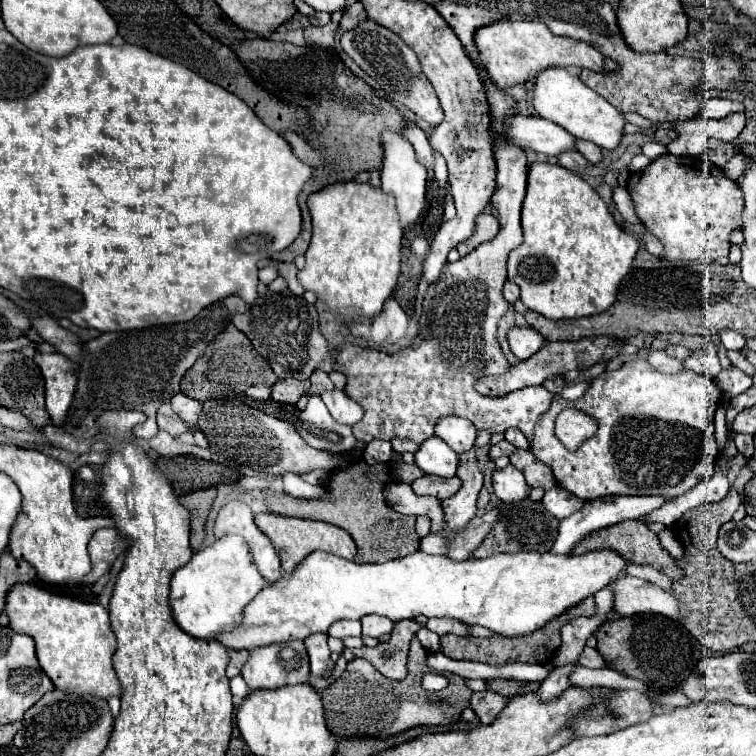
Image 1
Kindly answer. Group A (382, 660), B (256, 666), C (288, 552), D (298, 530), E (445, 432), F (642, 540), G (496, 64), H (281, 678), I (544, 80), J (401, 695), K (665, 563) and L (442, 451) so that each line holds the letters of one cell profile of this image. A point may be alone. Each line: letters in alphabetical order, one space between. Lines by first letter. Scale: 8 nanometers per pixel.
A
B H
C D
E
F K
G
I
J
L

